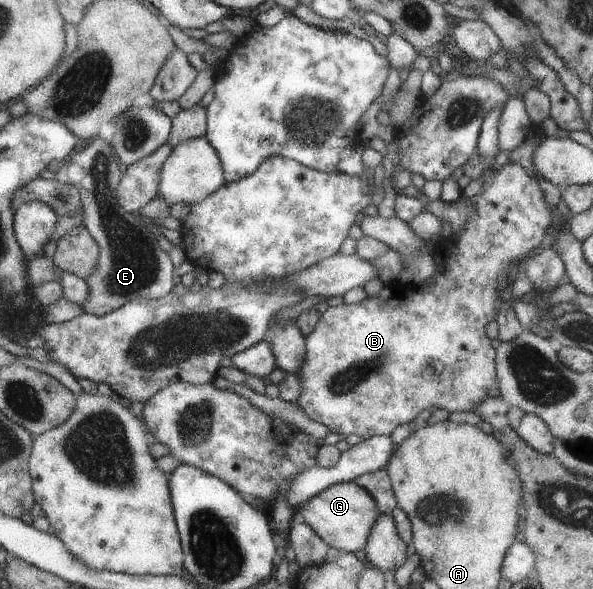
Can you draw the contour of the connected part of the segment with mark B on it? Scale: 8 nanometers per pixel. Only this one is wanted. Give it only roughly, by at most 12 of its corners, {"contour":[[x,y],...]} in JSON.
{"contour":[[486,164],[420,285],[320,313],[296,402],[390,436],[499,397],[499,275],[552,222]]}

